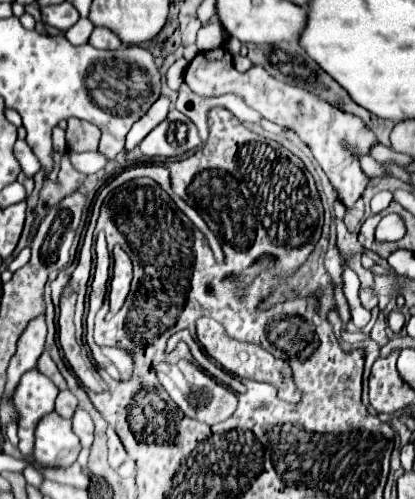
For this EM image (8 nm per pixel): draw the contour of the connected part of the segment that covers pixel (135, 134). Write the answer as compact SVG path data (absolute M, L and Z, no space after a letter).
M160 96L160 100L156 100L152 108L130 128L126 136L126 146L124 146L126 152L132 152L136 146L140 146L140 140L144 140L144 136L148 136L148 132L152 132L152 128L156 128L156 124L160 124L166 118L168 106L170 106L170 100L166 96Z

